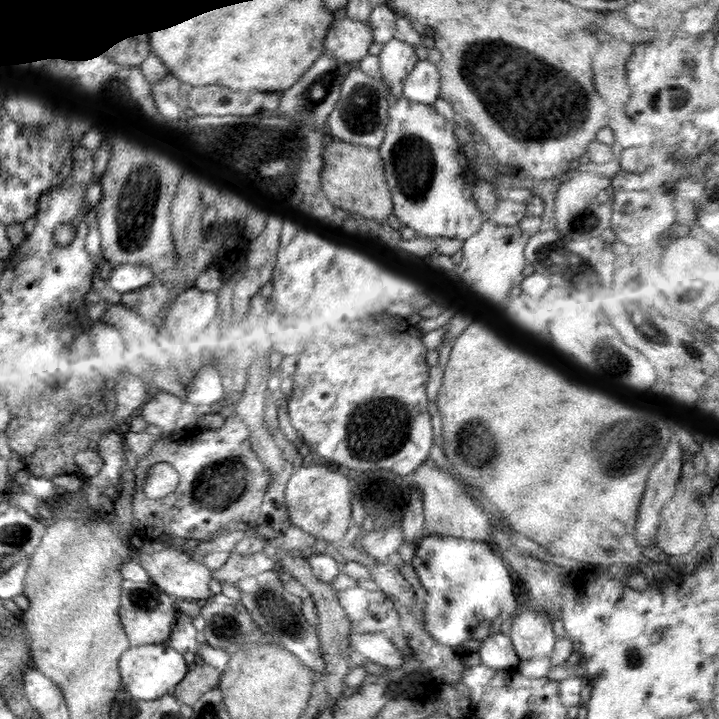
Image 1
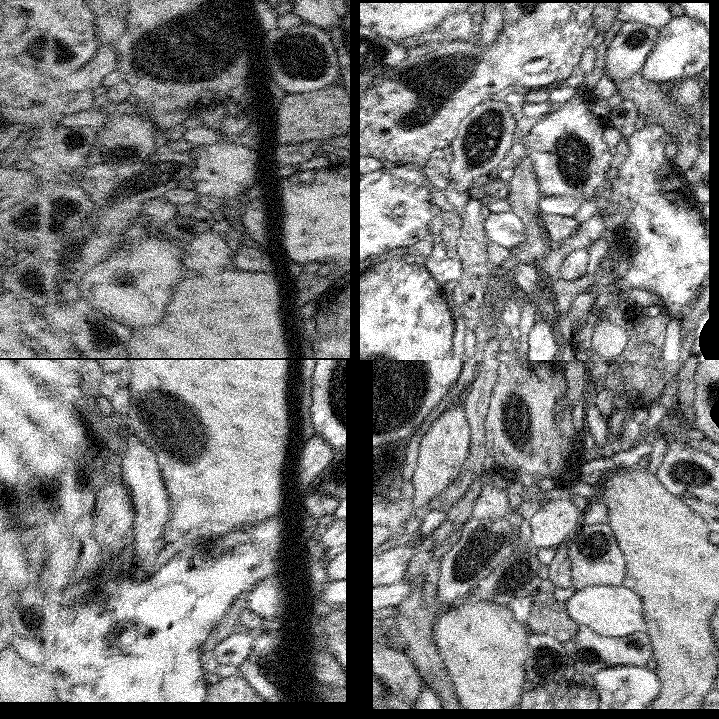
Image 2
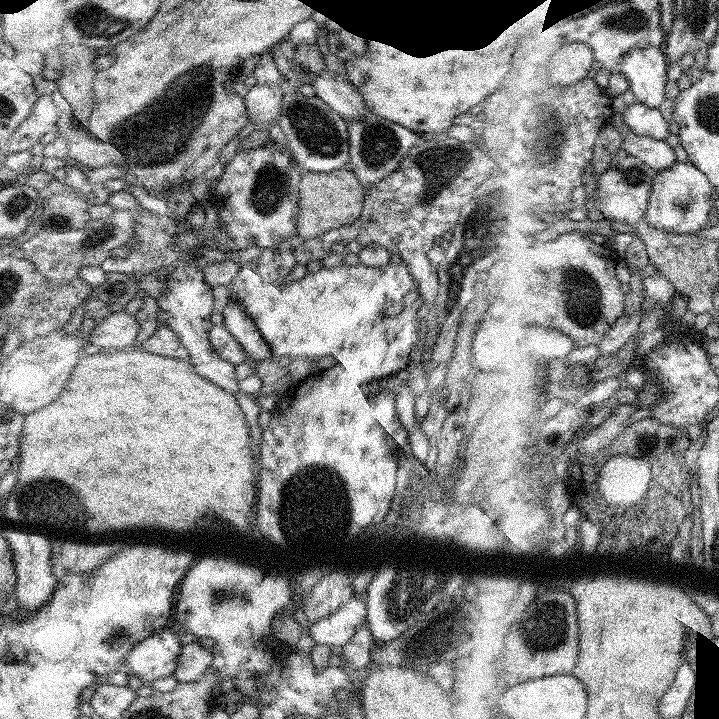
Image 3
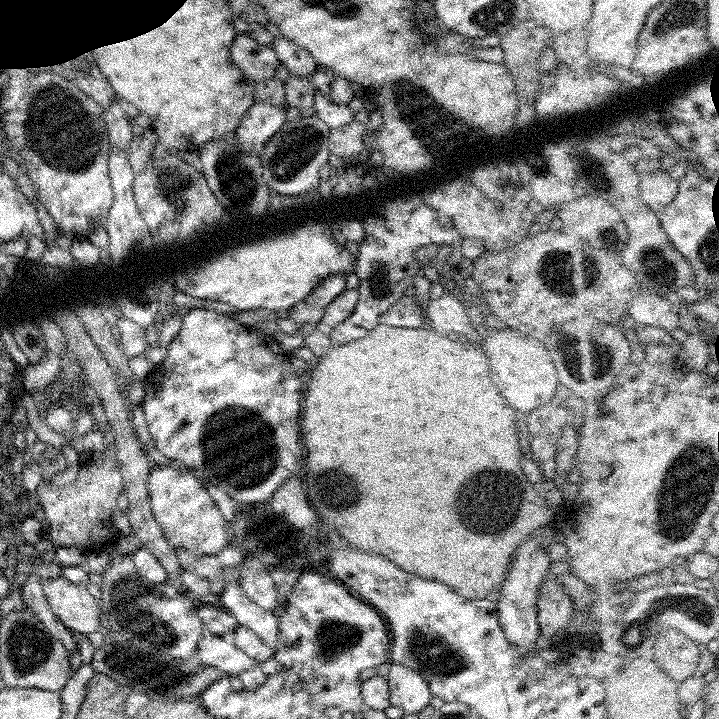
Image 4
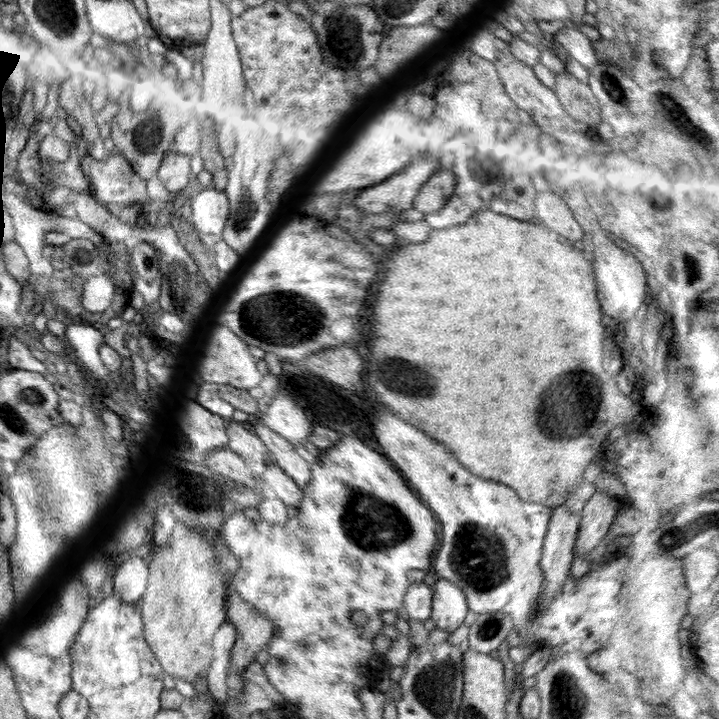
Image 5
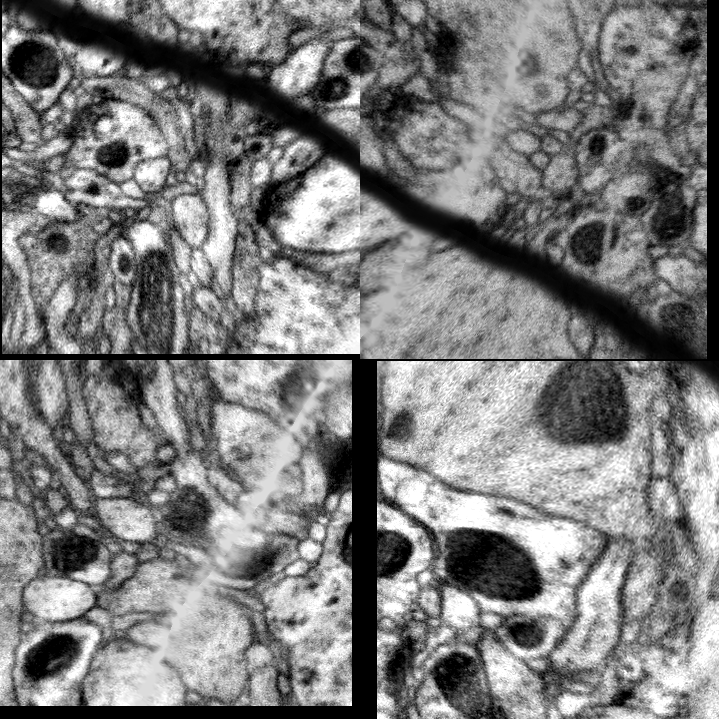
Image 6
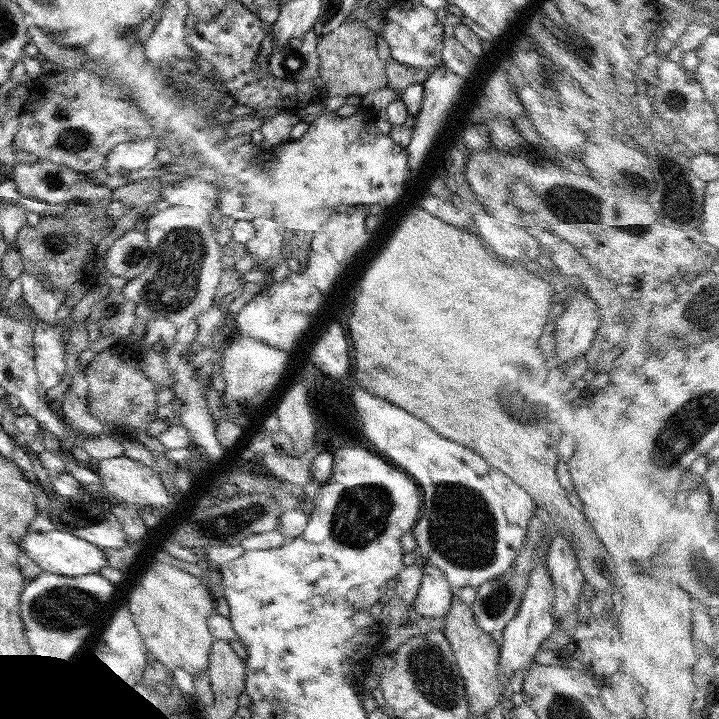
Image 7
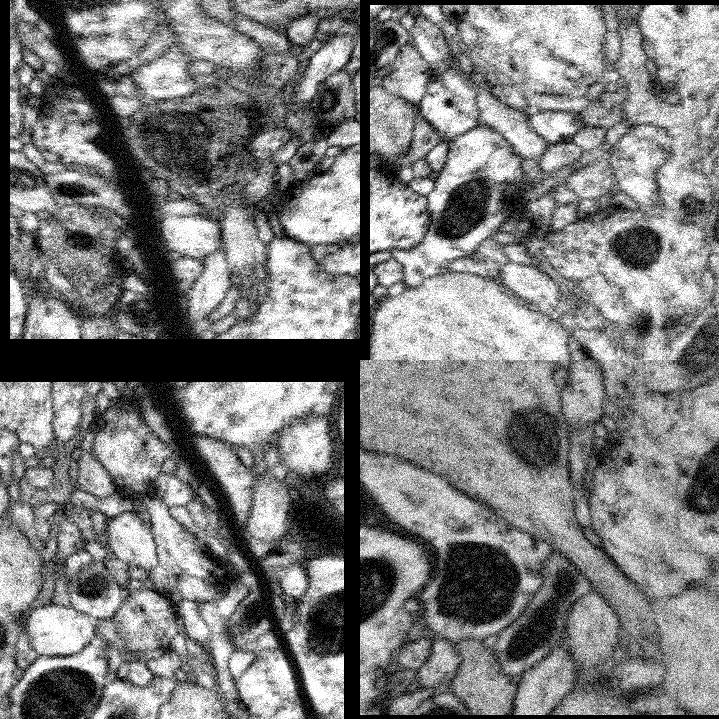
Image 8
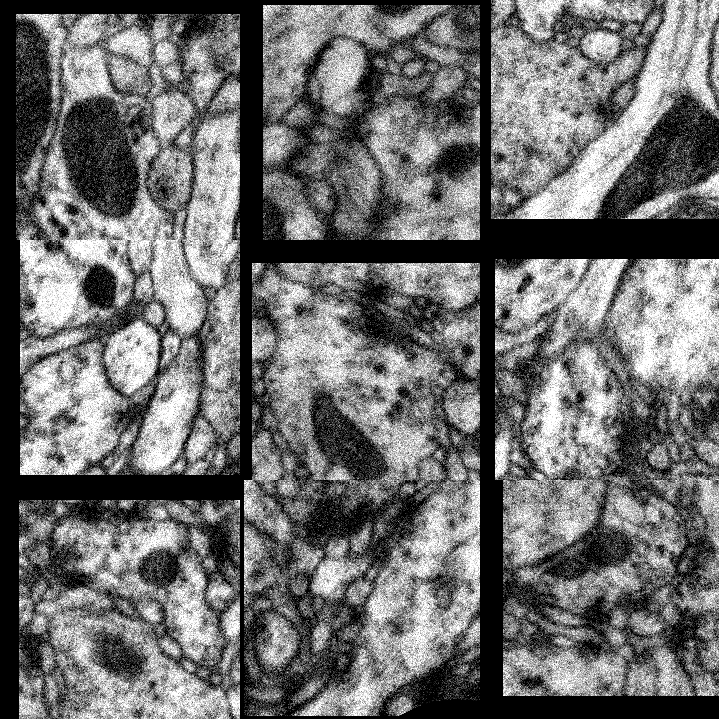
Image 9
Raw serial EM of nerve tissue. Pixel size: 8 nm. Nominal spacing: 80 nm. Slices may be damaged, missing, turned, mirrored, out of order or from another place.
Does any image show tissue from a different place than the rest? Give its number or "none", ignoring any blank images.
9

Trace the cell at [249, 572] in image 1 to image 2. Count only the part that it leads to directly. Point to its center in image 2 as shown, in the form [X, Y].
[491, 504]

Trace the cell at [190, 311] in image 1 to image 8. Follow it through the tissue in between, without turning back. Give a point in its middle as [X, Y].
[194, 237]

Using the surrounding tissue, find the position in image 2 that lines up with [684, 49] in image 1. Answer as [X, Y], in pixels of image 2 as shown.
[30, 1]

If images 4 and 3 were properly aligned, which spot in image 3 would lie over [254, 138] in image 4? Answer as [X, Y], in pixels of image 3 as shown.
[358, 123]

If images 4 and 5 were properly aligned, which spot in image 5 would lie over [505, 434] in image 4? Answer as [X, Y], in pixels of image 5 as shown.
[596, 333]

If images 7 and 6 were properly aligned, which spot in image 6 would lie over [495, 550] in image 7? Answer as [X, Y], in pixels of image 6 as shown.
[531, 584]

